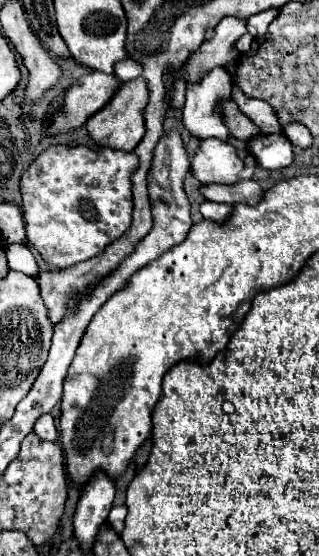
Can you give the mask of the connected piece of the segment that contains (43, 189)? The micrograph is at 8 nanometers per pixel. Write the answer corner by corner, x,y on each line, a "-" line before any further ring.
50,147
42,151
20,179
22,209
26,221
26,239
42,255
42,259
56,267
66,269
80,261
92,259
104,251
112,241
120,239
132,225
132,171
136,169
134,153
120,153
114,149
90,147

